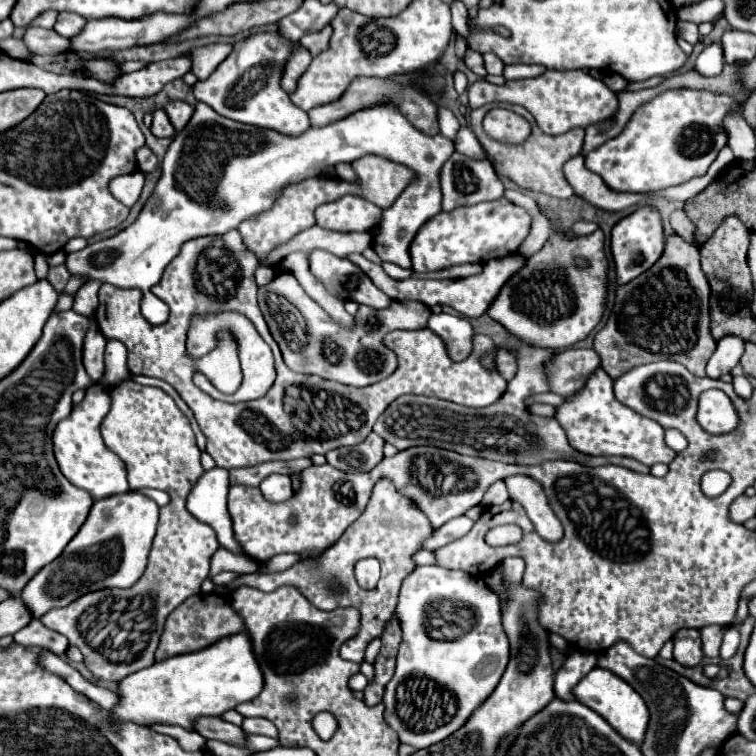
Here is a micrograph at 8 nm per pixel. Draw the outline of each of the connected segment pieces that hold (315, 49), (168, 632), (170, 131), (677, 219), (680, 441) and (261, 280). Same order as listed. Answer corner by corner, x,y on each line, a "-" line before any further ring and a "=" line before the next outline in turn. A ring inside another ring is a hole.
325,25
319,33
309,33
309,35
307,35
307,37
303,37
299,43
301,43
301,45
303,45
311,55
317,55
319,51
327,49
331,33
333,33
333,29
331,29
329,25
=
223,593
193,595
185,603
181,603
175,611
169,613
167,623
165,623
165,631
161,635
161,643
155,653
155,659
163,661
163,659
169,659
175,655
201,651
223,637
229,637
233,633
241,633
243,629
245,629
245,623
241,619
241,615
237,611
233,611
227,595
223,595
=
157,109
153,113
153,125
151,125
151,133
155,137
173,137
175,135
175,129
167,117
167,113
163,109
=
673,211
669,217
669,223
673,227
673,233
681,235
687,243
695,243
695,223
685,215
685,211
=
675,429
665,431
665,443
667,443
671,449
675,449
677,453
687,447
687,439
685,439
679,431
675,431
=
259,267
257,271
255,271
255,281
257,281
257,285
261,287
261,285
267,285
269,281
273,281
275,279
275,269
271,269
271,267

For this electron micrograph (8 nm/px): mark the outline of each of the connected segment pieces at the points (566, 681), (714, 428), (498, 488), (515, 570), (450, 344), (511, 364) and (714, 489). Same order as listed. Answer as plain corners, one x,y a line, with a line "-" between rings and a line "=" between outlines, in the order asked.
575,649
571,655
567,655
565,663
555,675
555,695
559,699
571,701
571,689
597,665
597,653
595,651
579,651
=
717,389
705,391
699,397
699,411
697,411
699,425
713,435
731,433
739,427
739,413
733,401
=
497,481
489,487
489,491
485,493
483,497
483,505
491,507
491,505
501,505
505,503
509,497
507,497
507,489
505,489
505,481
=
507,557
507,559
503,559
503,561
501,561
501,567
503,567
505,581
511,581
511,583
521,583
523,569
525,569
523,559
519,559
519,557
=
432,313
427,327
437,333
447,349
447,355
453,361
465,361
473,351
473,327
467,317
447,313
=
499,349
499,353
497,353
497,371
505,381
511,381
515,375
515,359
505,349
=
721,470
709,471
701,479
701,489
709,497
720,495
729,484
730,475

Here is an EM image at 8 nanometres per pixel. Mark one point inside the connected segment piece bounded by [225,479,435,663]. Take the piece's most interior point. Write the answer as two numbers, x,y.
392,529

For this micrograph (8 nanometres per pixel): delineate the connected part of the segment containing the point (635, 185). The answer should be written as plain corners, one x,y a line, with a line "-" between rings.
669,89
641,105
615,139
589,151
585,167
619,193
653,193
681,185
705,175
727,145
723,119
729,113
743,113
743,103
735,95
705,89

